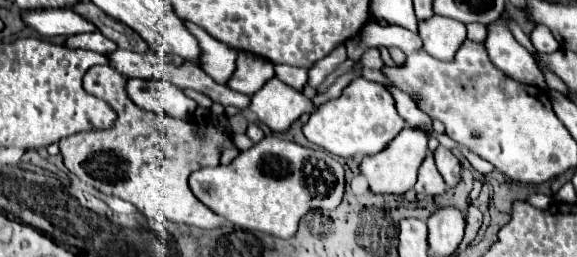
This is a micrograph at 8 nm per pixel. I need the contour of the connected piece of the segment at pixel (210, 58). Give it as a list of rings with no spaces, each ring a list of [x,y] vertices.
[[[186,21],[186,27],[190,29],[190,33],[198,39],[202,47],[202,69],[208,75],[212,75],[218,83],[226,83],[228,77],[232,77],[234,67],[236,67],[236,51],[216,41],[214,37],[210,37],[204,29],[200,29],[194,23]]]

